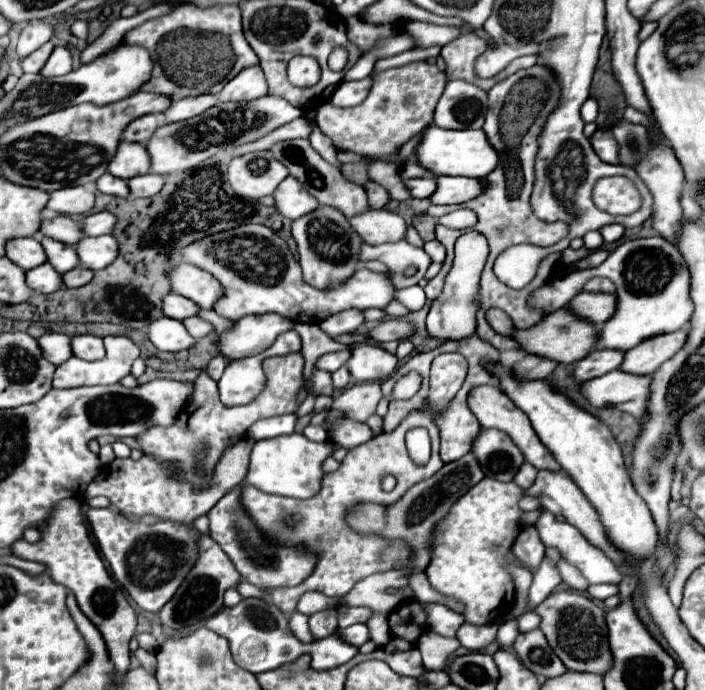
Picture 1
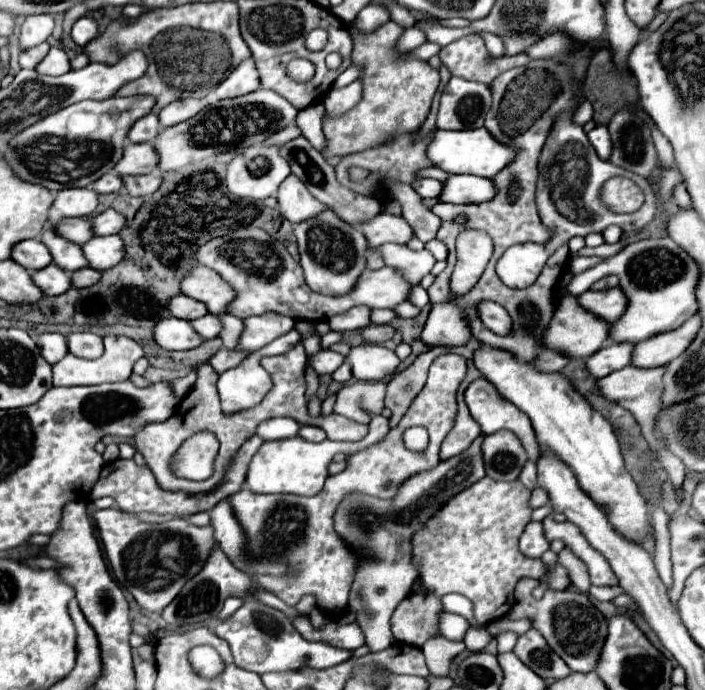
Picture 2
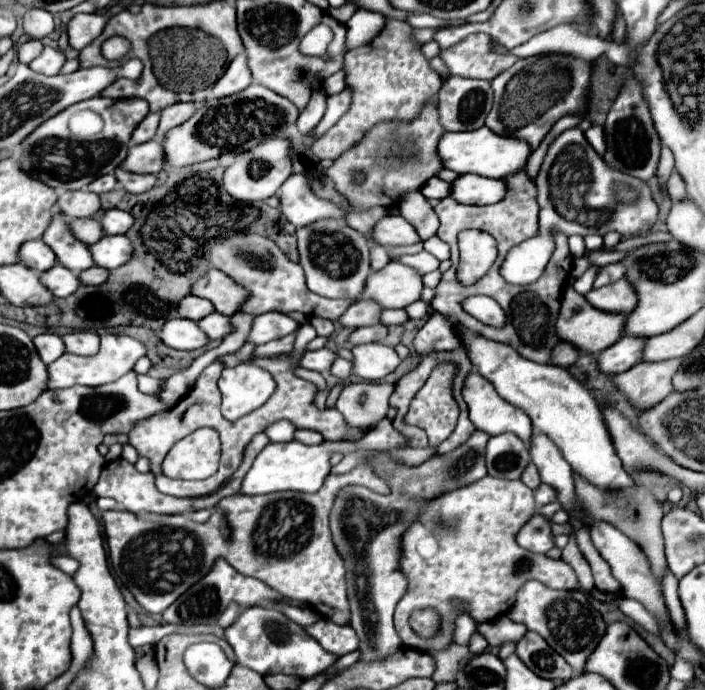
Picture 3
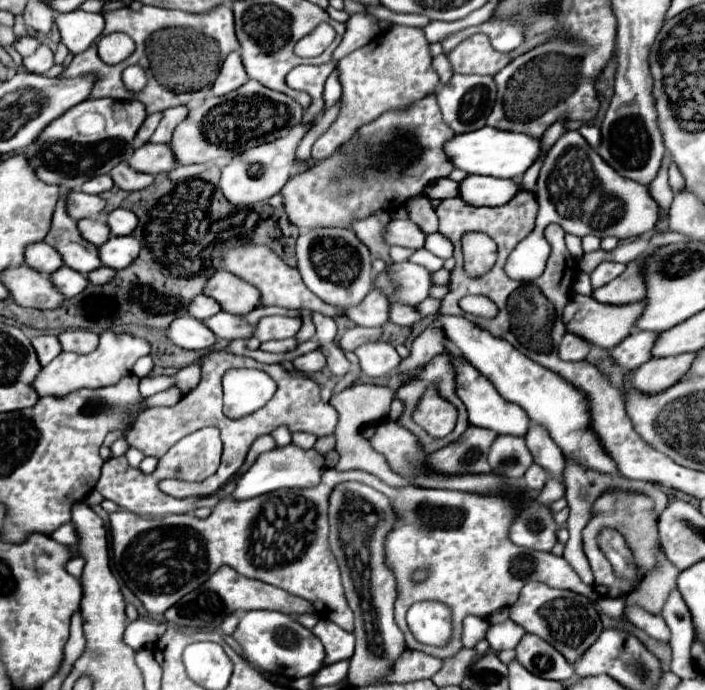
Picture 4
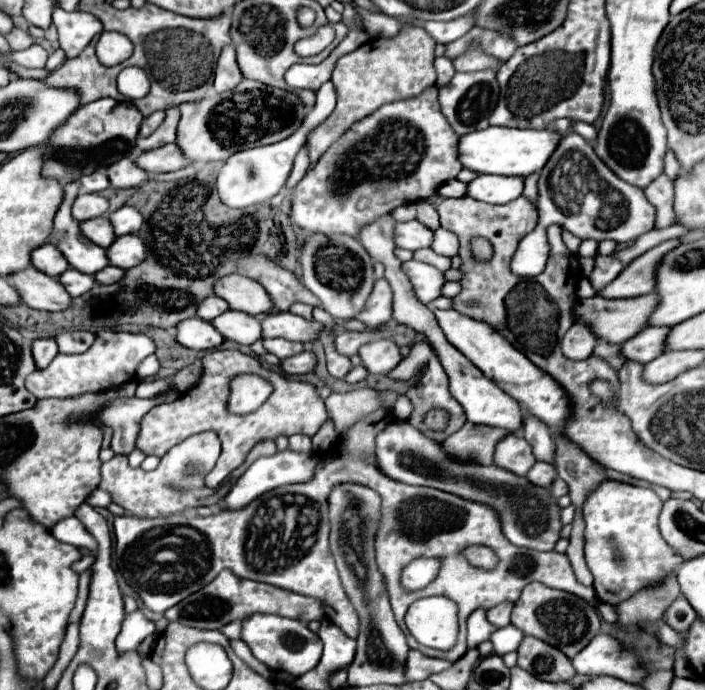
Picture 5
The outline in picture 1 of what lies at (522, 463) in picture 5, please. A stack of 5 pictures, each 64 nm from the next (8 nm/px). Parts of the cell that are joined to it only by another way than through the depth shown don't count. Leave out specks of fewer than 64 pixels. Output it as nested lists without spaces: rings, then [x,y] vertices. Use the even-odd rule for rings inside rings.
[[[482,428],[472,440],[470,452],[476,456],[484,476],[510,482],[524,462],[522,452],[500,430]]]

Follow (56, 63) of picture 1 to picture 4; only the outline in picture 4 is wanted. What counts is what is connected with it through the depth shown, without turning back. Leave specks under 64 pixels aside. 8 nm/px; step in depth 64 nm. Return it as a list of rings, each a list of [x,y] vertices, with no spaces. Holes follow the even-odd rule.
[[[40,46],[36,50],[36,54],[32,54],[30,58],[24,58],[24,66],[30,70],[30,72],[36,72],[36,74],[44,74],[48,72],[52,66],[54,66],[54,52],[48,48],[48,46]]]

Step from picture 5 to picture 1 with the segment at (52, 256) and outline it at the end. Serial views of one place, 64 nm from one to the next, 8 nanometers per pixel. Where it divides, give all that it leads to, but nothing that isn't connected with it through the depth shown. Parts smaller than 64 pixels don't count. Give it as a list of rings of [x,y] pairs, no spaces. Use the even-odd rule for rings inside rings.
[[[14,238],[6,242],[6,256],[22,270],[32,270],[46,262],[46,254],[36,238]]]

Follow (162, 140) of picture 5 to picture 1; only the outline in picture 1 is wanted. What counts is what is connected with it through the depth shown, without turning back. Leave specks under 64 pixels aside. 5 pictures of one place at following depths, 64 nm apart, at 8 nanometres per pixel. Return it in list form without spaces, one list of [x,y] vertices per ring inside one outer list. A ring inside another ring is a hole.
[[[200,94],[200,96],[188,96],[182,98],[178,102],[174,102],[166,112],[164,112],[164,120],[166,122],[182,122],[188,118],[194,118],[198,114],[204,114],[210,106],[216,106],[218,94]]]

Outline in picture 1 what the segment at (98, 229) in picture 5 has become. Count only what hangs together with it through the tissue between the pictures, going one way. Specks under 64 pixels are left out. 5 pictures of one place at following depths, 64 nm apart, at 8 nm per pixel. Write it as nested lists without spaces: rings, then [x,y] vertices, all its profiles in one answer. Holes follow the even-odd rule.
[[[56,216],[52,220],[42,220],[38,236],[48,236],[48,238],[60,240],[64,244],[74,244],[84,234],[78,234],[78,222],[76,220],[72,220],[68,216]]]

